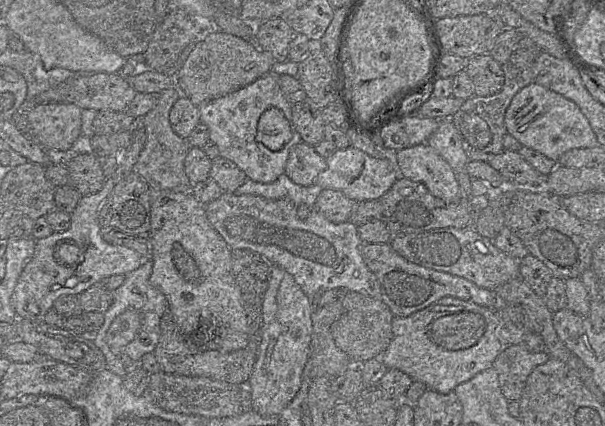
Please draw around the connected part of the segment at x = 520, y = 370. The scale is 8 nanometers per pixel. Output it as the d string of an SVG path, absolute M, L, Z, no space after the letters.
M524 343L504 347L493 367L498 374L500 390L508 402L520 400L533 369L546 363L549 358L546 351L531 352Z

